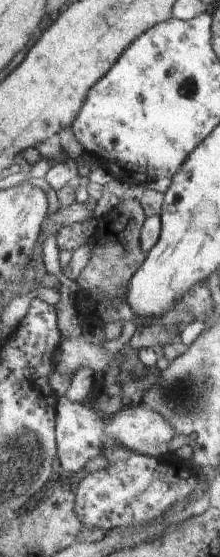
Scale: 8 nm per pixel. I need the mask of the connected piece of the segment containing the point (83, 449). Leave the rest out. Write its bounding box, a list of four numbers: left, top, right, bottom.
[56,396,177,473]

